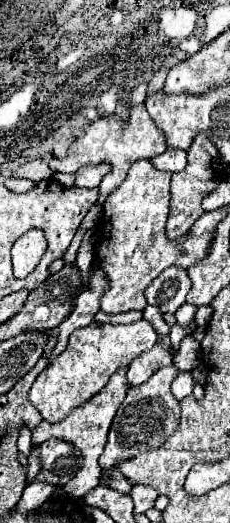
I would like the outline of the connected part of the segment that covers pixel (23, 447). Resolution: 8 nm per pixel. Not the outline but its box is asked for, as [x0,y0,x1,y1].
[17,429,33,457]

